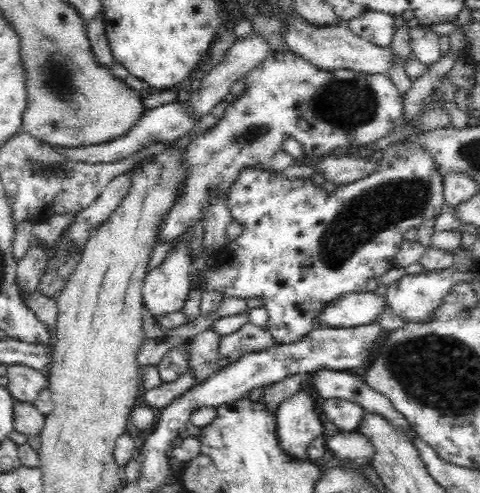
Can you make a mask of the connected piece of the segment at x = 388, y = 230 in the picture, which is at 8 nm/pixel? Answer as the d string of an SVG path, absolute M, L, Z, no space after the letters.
M413 130L412 136L408 136L405 139L398 140L383 150L383 156L380 160L377 160L377 165L362 178L355 181L337 185L333 190L328 190L326 187L316 186L307 178L295 178L288 180L286 176L282 176L282 173L276 174L275 170L264 170L262 168L256 169L244 169L240 171L240 174L235 178L235 181L227 188L227 207L231 212L231 217L238 224L242 225L243 232L230 241L221 255L217 258L216 263L213 266L209 266L202 273L197 273L197 269L193 267L190 269L189 281L191 285L192 276L195 276L193 282L193 288L199 290L199 294L204 292L218 292L222 296L223 300L226 298L262 298L264 301L264 307L266 308L269 319L267 321L267 327L270 329L272 336L276 339L278 345L290 344L294 342L300 342L300 338L304 337L304 334L310 334L312 330L318 329L322 325L320 321L320 314L324 312L326 306L330 306L332 302L335 302L344 296L344 294L352 292L374 292L380 285L384 274L388 271L392 271L395 268L395 256L400 250L404 242L404 234L410 229L418 229L418 226L424 222L424 220L432 220L432 218L438 217L440 212L445 207L445 200L443 195L444 188L444 173L434 161L432 153L426 151L426 147L422 147L416 138L424 137L424 130Z

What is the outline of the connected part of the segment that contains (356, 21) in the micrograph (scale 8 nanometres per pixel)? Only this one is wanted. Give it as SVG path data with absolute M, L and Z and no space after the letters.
M367 13L348 20L353 34L364 37L377 46L391 46L395 32L395 18L392 15L383 13Z

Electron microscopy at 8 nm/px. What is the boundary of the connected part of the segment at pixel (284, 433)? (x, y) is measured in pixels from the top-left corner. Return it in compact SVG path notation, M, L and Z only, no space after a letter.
M300 390L276 410L277 446L292 463L309 461L308 445L323 434L323 421L309 390Z

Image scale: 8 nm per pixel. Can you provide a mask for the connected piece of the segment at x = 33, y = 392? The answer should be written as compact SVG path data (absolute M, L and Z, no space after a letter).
M12 364L6 366L6 377L8 377L8 390L12 393L14 400L26 404L33 404L36 396L41 390L47 388L47 373Z

